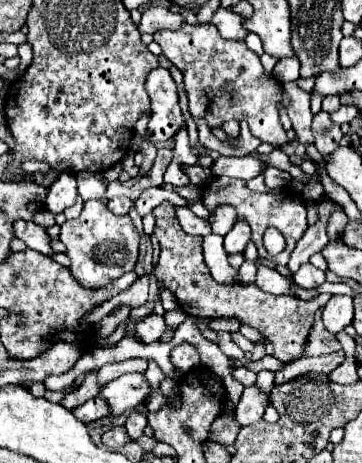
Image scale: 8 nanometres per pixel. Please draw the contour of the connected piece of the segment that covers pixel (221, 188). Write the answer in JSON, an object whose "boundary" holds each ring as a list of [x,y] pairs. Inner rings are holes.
{"boundary":[[[217,177],[217,179],[211,181],[207,187],[203,187],[203,197],[201,197],[201,201],[203,201],[203,205],[207,207],[207,211],[211,211],[211,213],[215,211],[217,205],[223,205],[223,203],[233,205],[235,211],[237,211],[237,219],[249,221],[251,231],[253,231],[253,241],[255,241],[255,245],[257,245],[257,249],[259,249],[259,257],[271,259],[271,261],[275,261],[277,265],[287,265],[289,255],[291,255],[291,251],[295,249],[295,243],[301,239],[301,235],[303,235],[305,229],[307,229],[307,209],[305,209],[303,201],[301,201],[299,197],[293,197],[293,195],[285,193],[283,199],[277,201],[277,197],[271,195],[271,193],[255,193],[255,191],[251,191],[251,189],[245,185],[245,181],[233,181],[233,179],[229,179],[229,177]],[[271,225],[277,227],[277,229],[283,233],[285,241],[287,241],[287,247],[285,247],[279,255],[275,255],[275,257],[269,255],[269,253],[265,251],[265,247],[263,247],[263,233],[265,233],[265,229],[271,227]]]}

